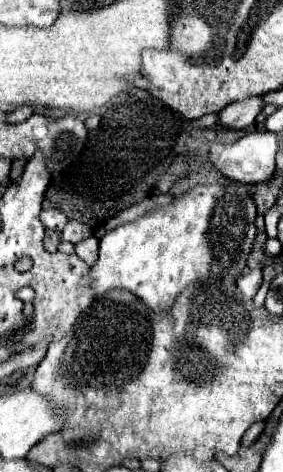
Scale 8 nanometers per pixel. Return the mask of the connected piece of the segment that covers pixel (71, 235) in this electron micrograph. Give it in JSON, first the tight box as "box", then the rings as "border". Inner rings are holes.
{"box":[62,221,92,245],"border":[[[68,221],[64,231],[62,231],[62,241],[70,241],[70,243],[76,245],[78,241],[82,241],[82,239],[86,239],[90,235],[92,235],[92,229],[86,223],[82,223],[82,221]]]}

